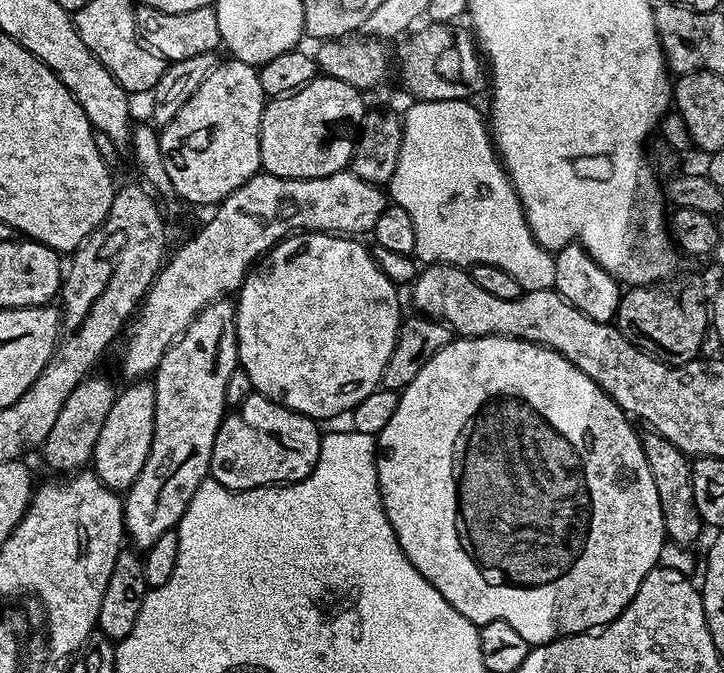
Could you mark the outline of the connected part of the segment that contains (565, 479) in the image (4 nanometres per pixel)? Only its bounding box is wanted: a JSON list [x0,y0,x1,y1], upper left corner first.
[376,336,666,646]

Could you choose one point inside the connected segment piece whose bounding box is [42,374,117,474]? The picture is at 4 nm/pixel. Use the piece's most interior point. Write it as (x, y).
(68, 448)

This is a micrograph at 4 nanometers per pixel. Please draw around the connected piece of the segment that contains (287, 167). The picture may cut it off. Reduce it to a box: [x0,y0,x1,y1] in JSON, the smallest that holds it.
[260,74,366,178]

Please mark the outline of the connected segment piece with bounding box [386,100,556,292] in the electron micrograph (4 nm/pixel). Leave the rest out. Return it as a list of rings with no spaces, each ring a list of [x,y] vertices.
[[[421,100],[413,105],[402,116],[402,150],[398,154],[398,166],[394,166],[392,180],[386,188],[391,203],[406,210],[406,214],[410,214],[410,222],[414,222],[415,259],[424,266],[489,264],[506,270],[506,274],[514,274],[514,278],[518,278],[518,286],[522,286],[525,292],[555,289],[555,255],[547,252],[534,238],[518,194],[508,181],[508,174],[496,154],[489,125],[485,117],[484,120],[480,117],[475,103],[466,100]]]

